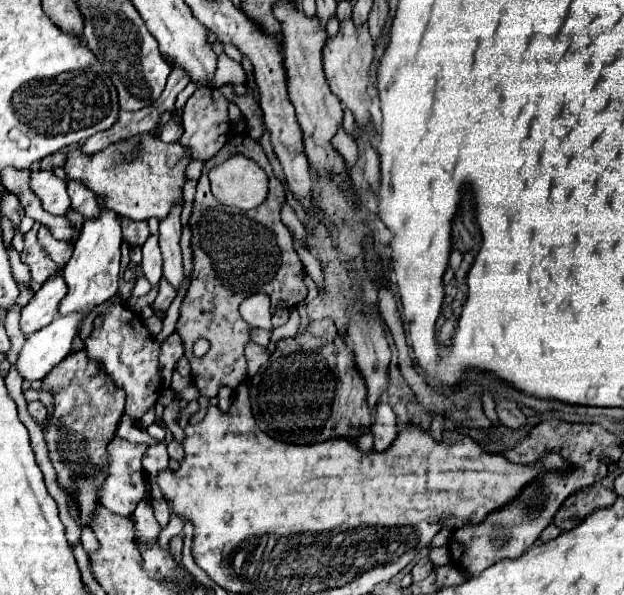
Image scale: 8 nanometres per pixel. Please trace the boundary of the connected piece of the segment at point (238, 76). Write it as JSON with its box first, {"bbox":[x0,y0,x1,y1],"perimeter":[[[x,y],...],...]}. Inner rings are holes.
{"bbox":[218,57,246,85],"perimeter":[[[220,57],[218,59],[218,77],[222,83],[238,83],[238,85],[246,85],[246,73],[242,69],[240,63],[234,63],[228,57]]]}

